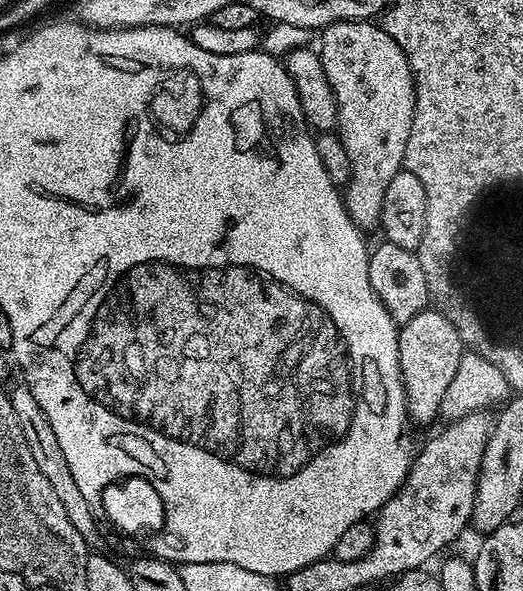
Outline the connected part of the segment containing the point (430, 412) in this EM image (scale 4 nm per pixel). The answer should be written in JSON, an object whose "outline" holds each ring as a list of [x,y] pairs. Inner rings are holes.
{"outline":[[[429,307],[399,326],[398,355],[404,394],[408,400],[408,416],[420,425],[428,425],[435,417],[441,416],[440,404],[446,395],[446,387],[450,387],[454,374],[458,372],[458,363],[466,351],[458,331],[451,327],[440,329],[440,325],[440,310]]]}

